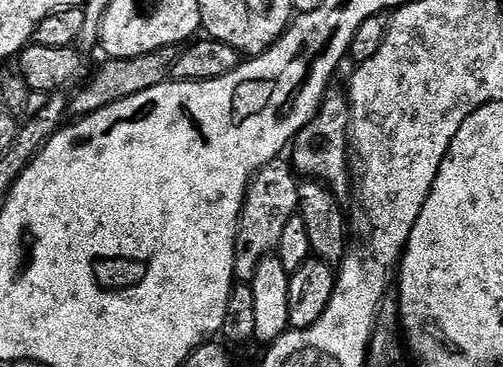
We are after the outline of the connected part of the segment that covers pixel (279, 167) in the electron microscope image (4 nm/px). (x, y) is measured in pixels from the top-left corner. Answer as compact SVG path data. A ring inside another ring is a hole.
M276 159L259 170L247 186L247 197L239 216L237 239L235 240L235 280L249 283L257 275L257 267L266 257L272 256L281 243L281 235L289 219L299 212L300 178L286 160Z

